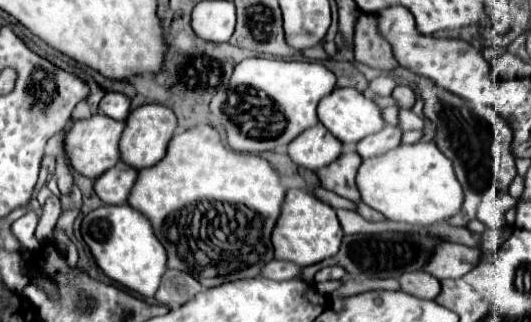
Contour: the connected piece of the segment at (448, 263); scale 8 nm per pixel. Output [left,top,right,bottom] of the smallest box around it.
[423,243,479,279]

